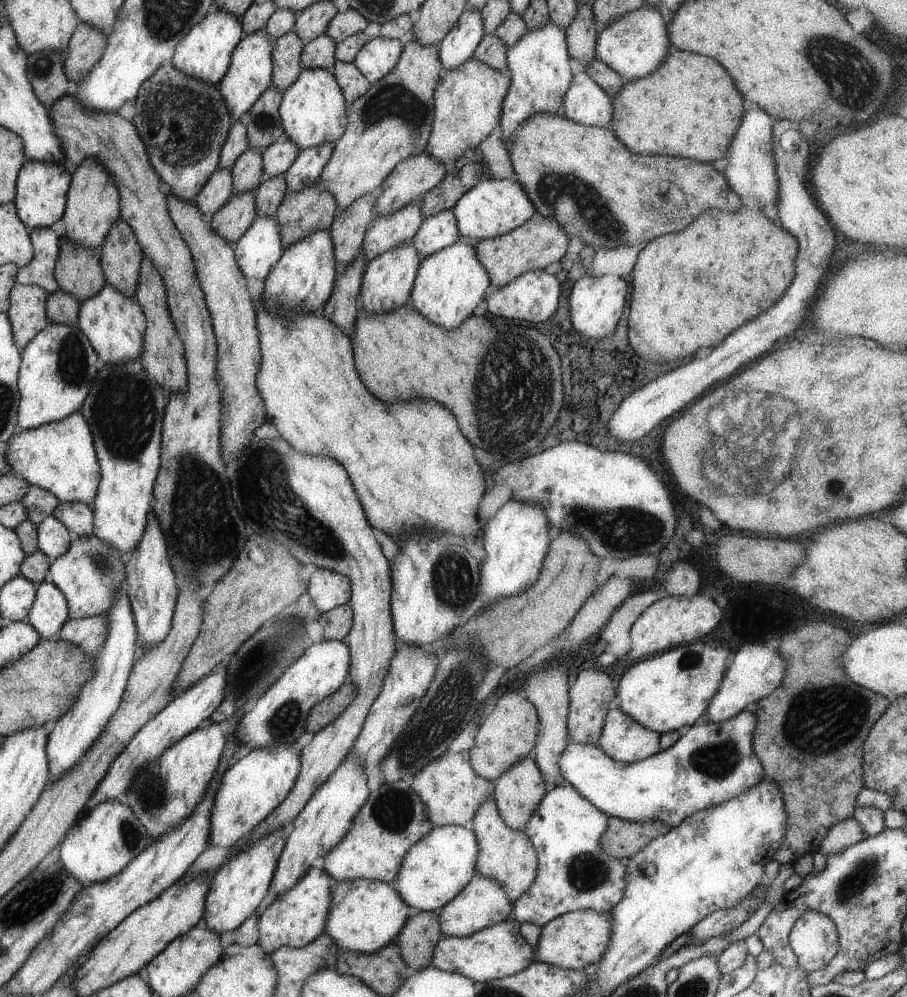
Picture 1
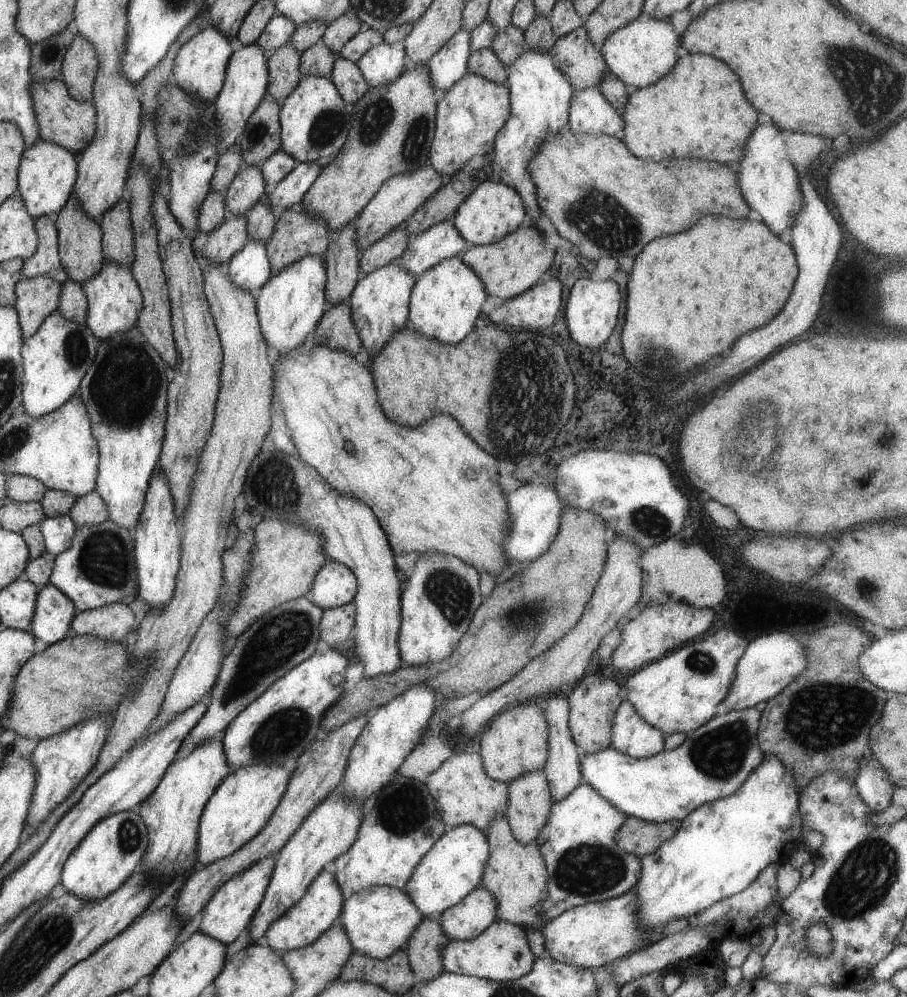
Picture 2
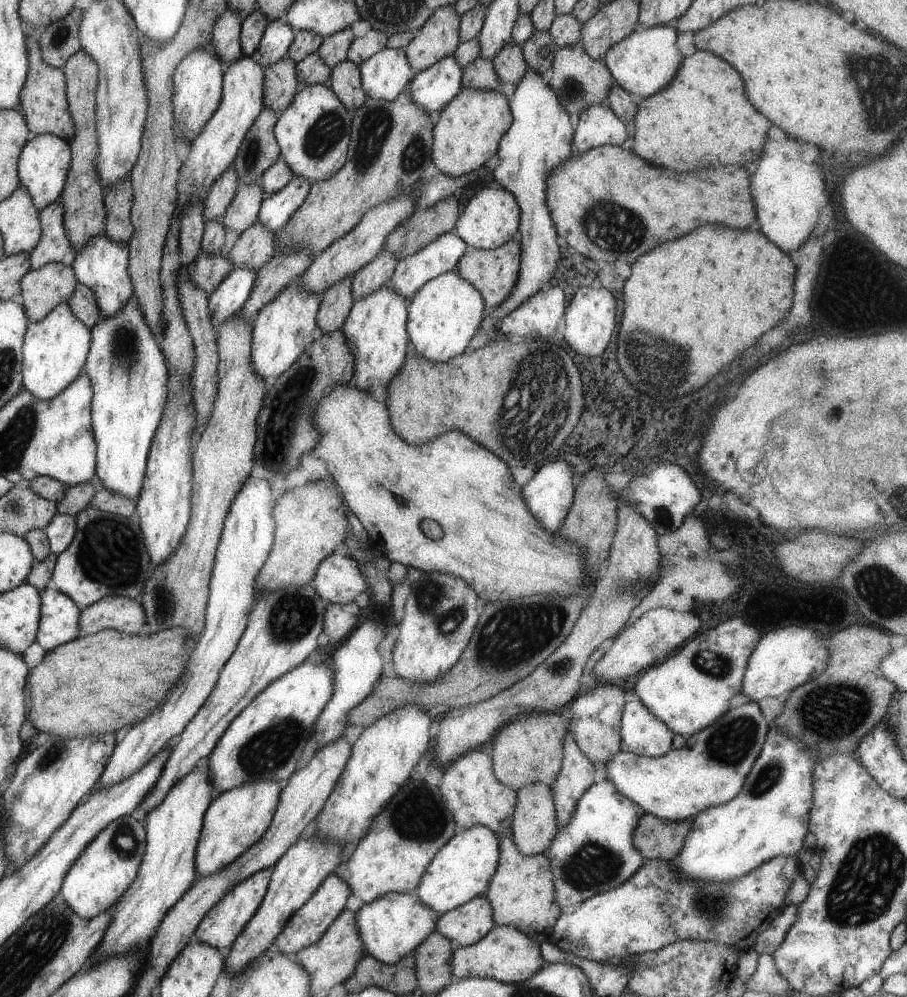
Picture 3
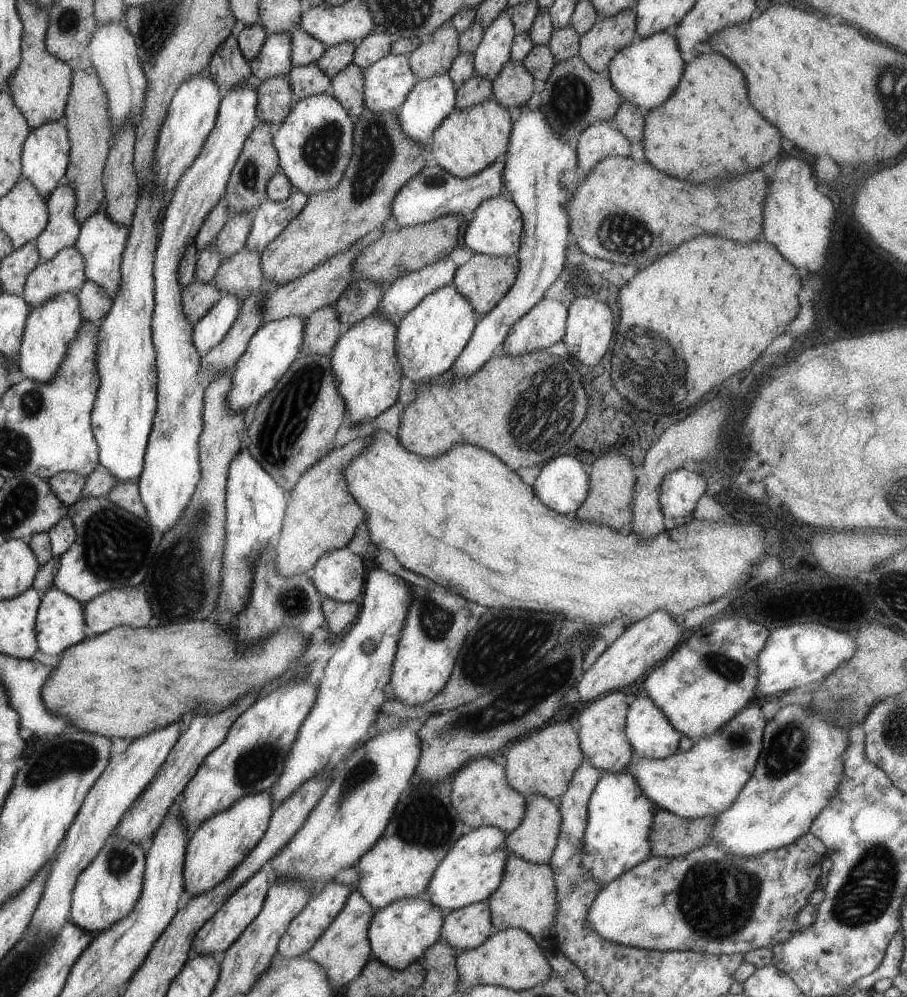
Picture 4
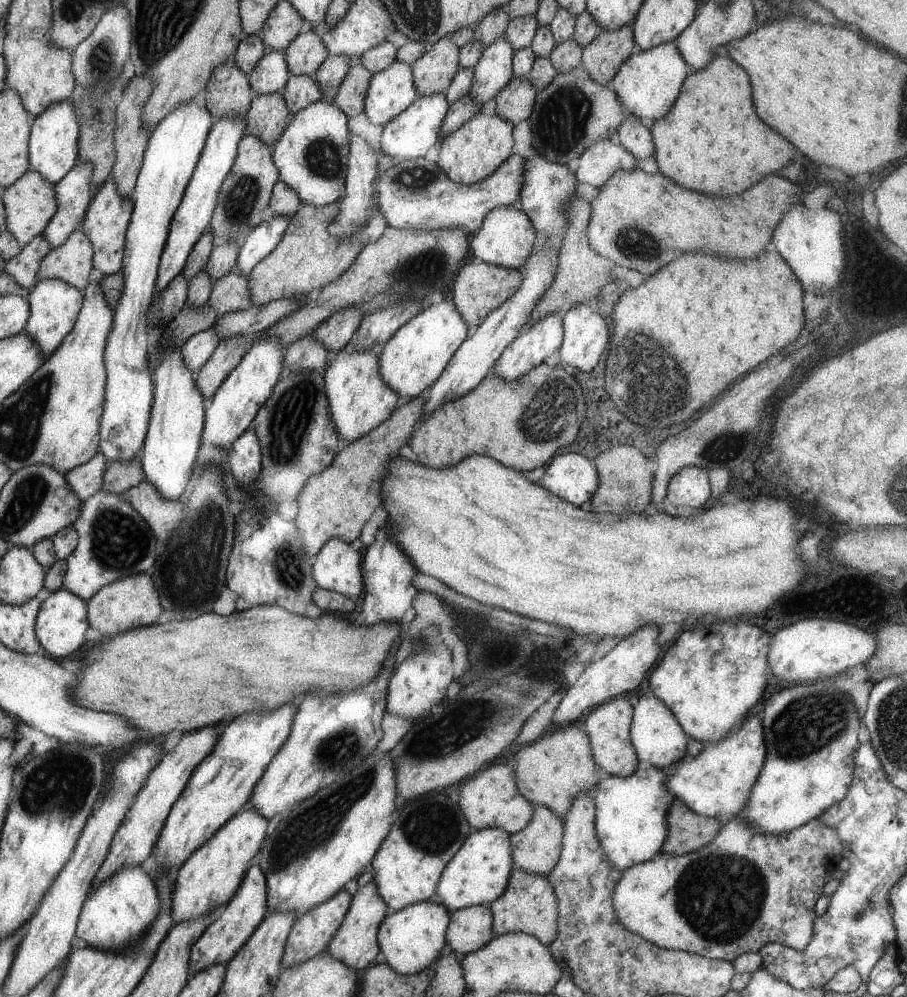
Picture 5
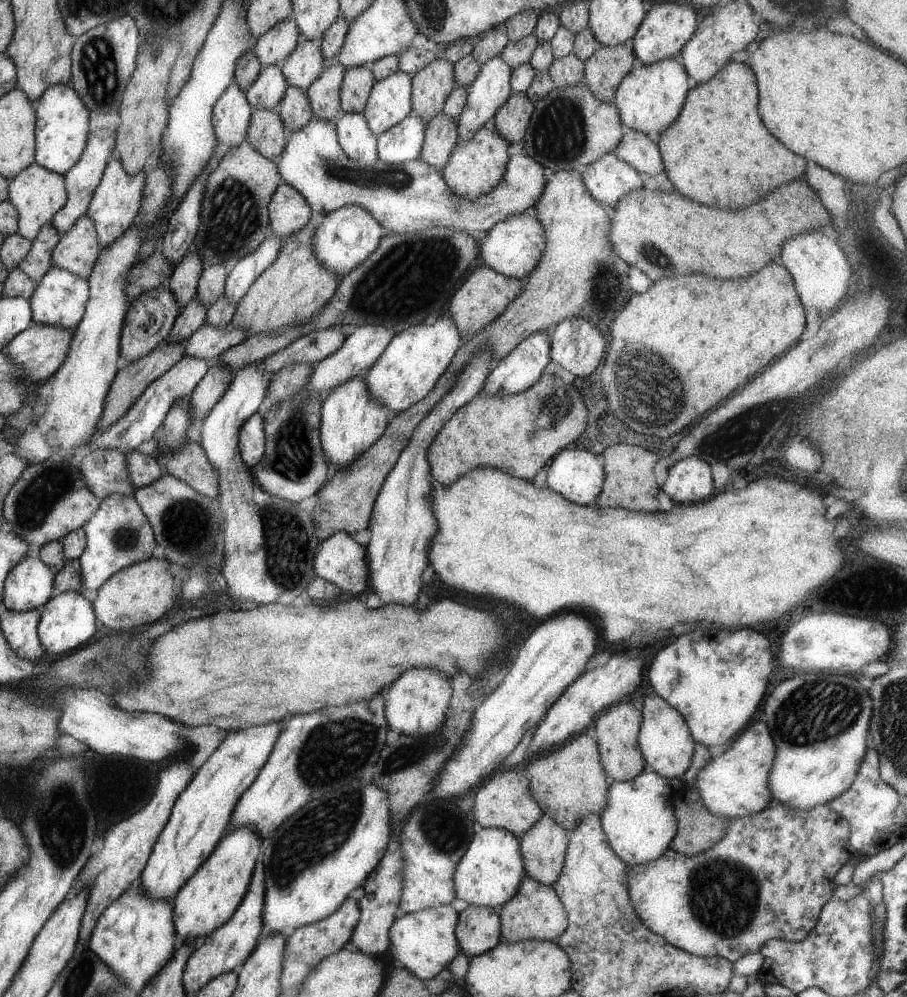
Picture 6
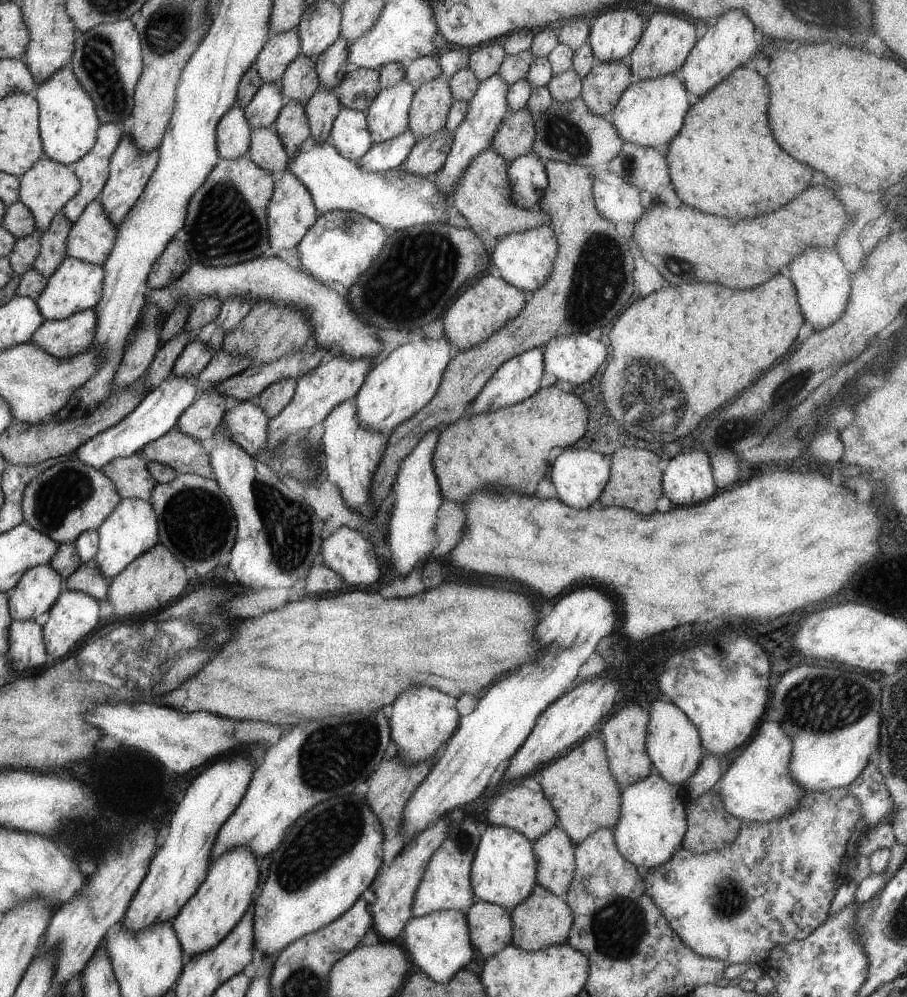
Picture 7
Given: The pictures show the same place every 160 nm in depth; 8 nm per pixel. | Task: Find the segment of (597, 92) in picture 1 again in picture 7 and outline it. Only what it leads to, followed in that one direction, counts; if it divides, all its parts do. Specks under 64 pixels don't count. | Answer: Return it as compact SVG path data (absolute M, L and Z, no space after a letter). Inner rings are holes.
M607 167L594 173L592 192L597 211L614 224L635 224L645 213L640 190L628 184L628 180L609 172Z

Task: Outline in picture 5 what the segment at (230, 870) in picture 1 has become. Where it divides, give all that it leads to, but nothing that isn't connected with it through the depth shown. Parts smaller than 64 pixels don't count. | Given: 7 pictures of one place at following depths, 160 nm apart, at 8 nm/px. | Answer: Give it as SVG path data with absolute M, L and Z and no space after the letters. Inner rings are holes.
M252 866L252 872L247 872L244 883L240 884L239 891L226 907L224 907L218 916L218 919L196 940L194 947L191 949L192 974L196 974L208 966L214 964L227 964L240 952L240 948L248 943L252 937L252 932L259 928L267 916L268 904L266 904L266 880L264 874L258 866Z

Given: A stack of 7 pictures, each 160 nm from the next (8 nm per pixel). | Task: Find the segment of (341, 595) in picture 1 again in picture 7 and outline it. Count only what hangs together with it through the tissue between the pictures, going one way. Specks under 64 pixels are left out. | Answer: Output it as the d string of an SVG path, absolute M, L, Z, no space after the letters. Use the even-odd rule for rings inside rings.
M347 526L337 528L336 532L323 539L318 560L321 560L333 572L336 572L336 575L339 575L344 580L347 589L363 590L369 588L376 584L380 574L382 574L372 542L358 530L348 528Z

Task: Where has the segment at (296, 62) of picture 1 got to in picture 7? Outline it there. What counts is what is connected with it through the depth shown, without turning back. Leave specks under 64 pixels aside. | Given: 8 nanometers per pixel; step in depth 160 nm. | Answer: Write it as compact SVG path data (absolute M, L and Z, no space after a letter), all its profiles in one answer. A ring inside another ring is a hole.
M273 128L252 129L249 155L259 168L274 175L287 170L290 158L284 148L282 138Z

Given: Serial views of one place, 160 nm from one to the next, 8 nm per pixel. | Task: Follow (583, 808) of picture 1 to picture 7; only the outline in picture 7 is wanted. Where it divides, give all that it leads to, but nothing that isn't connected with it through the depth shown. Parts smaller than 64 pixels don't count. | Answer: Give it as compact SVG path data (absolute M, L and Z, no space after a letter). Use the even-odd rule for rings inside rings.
M656 772L641 782L622 787L620 792L620 820L612 829L620 855L642 872L657 868L681 849L686 834L686 802L682 785L672 785Z

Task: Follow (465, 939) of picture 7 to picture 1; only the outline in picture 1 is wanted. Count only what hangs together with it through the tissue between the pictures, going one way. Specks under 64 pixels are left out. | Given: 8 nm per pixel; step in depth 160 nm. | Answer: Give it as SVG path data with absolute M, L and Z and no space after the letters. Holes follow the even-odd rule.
M372 879L339 883L336 890L331 890L331 907L324 932L332 937L338 950L374 954L396 942L413 910L402 900L394 884Z

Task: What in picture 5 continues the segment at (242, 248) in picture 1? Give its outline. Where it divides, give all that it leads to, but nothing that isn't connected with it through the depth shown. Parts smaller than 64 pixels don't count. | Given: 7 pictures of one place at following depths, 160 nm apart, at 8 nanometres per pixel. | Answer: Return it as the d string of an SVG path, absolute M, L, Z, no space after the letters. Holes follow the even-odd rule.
M215 325L196 332L196 335L192 336L181 348L184 364L188 366L188 370L194 372L196 376L200 368L214 355L219 342L220 338L216 334Z

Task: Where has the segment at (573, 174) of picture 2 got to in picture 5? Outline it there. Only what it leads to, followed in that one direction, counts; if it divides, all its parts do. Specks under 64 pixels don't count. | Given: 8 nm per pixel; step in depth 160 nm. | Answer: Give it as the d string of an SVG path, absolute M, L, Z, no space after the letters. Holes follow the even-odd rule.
M639 168L635 170L616 170L616 172L610 176L610 180L608 180L606 184L602 184L598 190L598 196L590 202L591 218L586 232L586 238L588 238L590 248L592 248L596 254L604 256L606 260L612 260L614 264L626 269L636 270L642 275L646 274L645 277L652 276L656 270L660 270L662 266L666 266L668 262L676 260L678 256L682 256L682 254L686 254L686 252L702 252L702 254L710 254L710 256L728 256L728 258L740 258L740 260L742 260L742 258L746 260L746 258L756 258L756 256L760 256L766 248L771 248L772 234L774 234L776 226L780 224L780 220L784 218L784 214L786 214L792 206L803 204L802 196L804 195L799 185L793 184L790 180L782 176L770 174L768 178L764 178L762 182L758 182L758 184L752 186L748 192L742 192L740 196L732 196L732 198L712 198L712 196L704 196L704 194L698 194L698 192L690 192L690 190L678 186L678 184L672 184L672 182L670 182L668 178L664 178L660 172L654 176L654 174L647 174Z

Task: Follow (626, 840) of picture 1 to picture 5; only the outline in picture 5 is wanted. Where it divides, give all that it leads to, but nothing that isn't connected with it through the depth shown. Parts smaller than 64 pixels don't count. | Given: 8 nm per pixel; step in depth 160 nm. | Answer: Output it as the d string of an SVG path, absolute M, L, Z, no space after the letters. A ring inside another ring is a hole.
M674 800L668 814L668 837L661 853L672 856L686 855L707 846L723 825L716 817L694 814L686 804Z

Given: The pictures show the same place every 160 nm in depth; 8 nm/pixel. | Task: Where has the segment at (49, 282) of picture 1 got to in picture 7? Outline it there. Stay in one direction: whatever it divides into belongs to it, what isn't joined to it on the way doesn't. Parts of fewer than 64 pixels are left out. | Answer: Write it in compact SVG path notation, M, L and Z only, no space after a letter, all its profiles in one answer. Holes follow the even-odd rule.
M104 123L99 128L98 140L92 150L82 159L71 164L81 181L81 190L75 199L62 208L62 211L73 224L103 193L111 173L110 160L125 138L126 132L127 125Z

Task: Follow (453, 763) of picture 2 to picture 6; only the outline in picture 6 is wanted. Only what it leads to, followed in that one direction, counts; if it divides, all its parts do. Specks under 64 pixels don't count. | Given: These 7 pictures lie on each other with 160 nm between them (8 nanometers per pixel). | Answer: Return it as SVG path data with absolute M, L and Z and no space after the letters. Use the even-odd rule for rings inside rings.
M519 768L507 769L504 772L498 772L494 778L488 780L488 784L480 786L474 798L472 818L474 822L481 827L502 828L514 836L522 837L540 818L543 813L536 800L530 794L528 778Z

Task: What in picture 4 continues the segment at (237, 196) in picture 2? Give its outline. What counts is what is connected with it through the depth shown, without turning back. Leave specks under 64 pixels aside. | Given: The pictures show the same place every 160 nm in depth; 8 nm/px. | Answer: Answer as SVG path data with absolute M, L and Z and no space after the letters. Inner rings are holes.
M248 212L230 215L230 218L226 220L226 226L222 228L213 243L223 260L228 260L230 256L238 254L244 248L250 228L252 228L252 220L249 218Z

